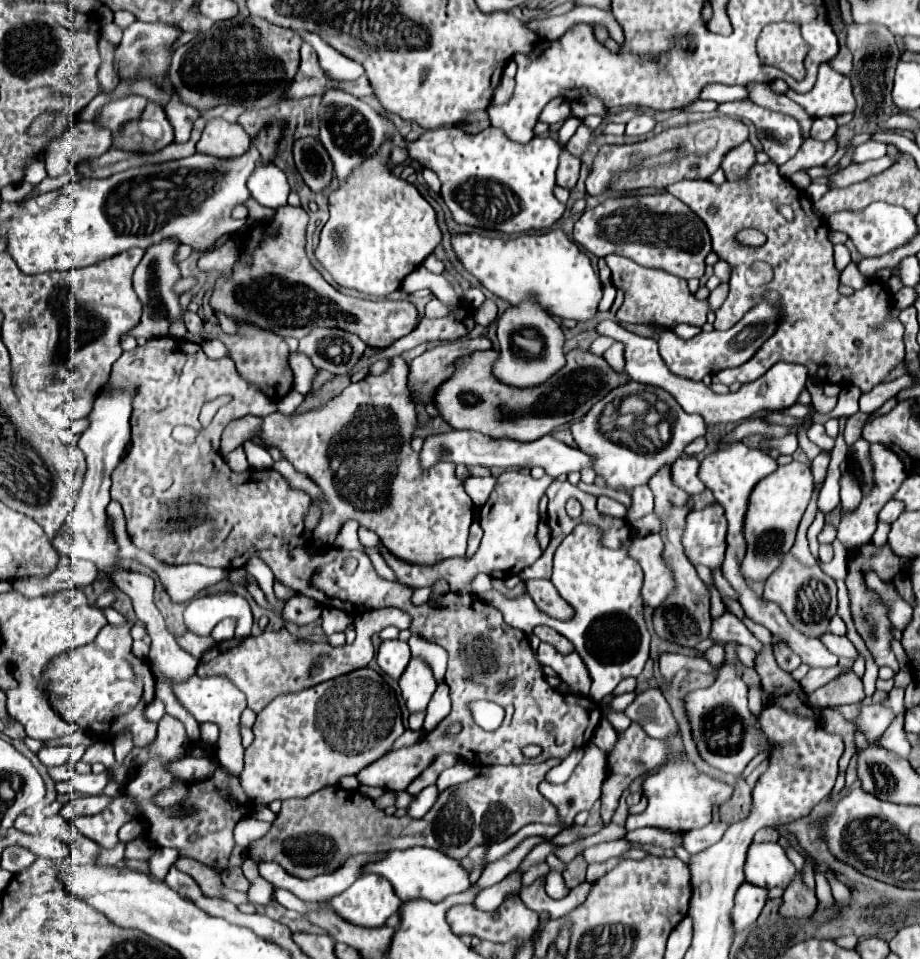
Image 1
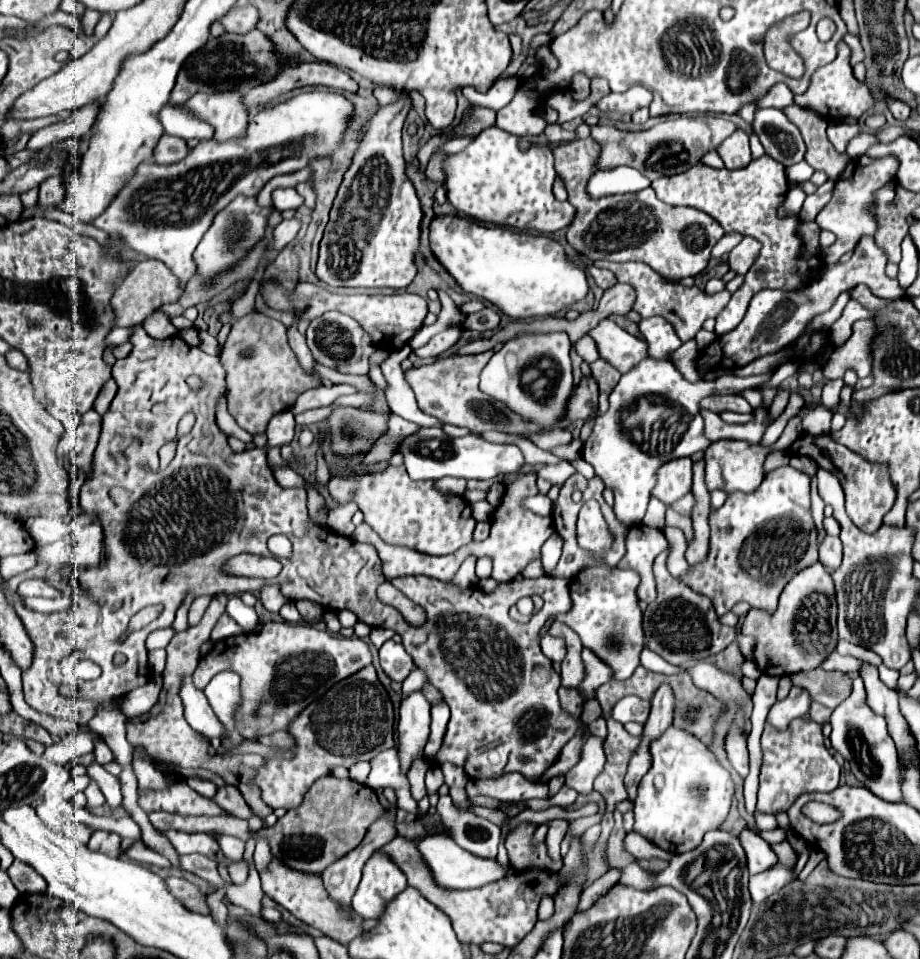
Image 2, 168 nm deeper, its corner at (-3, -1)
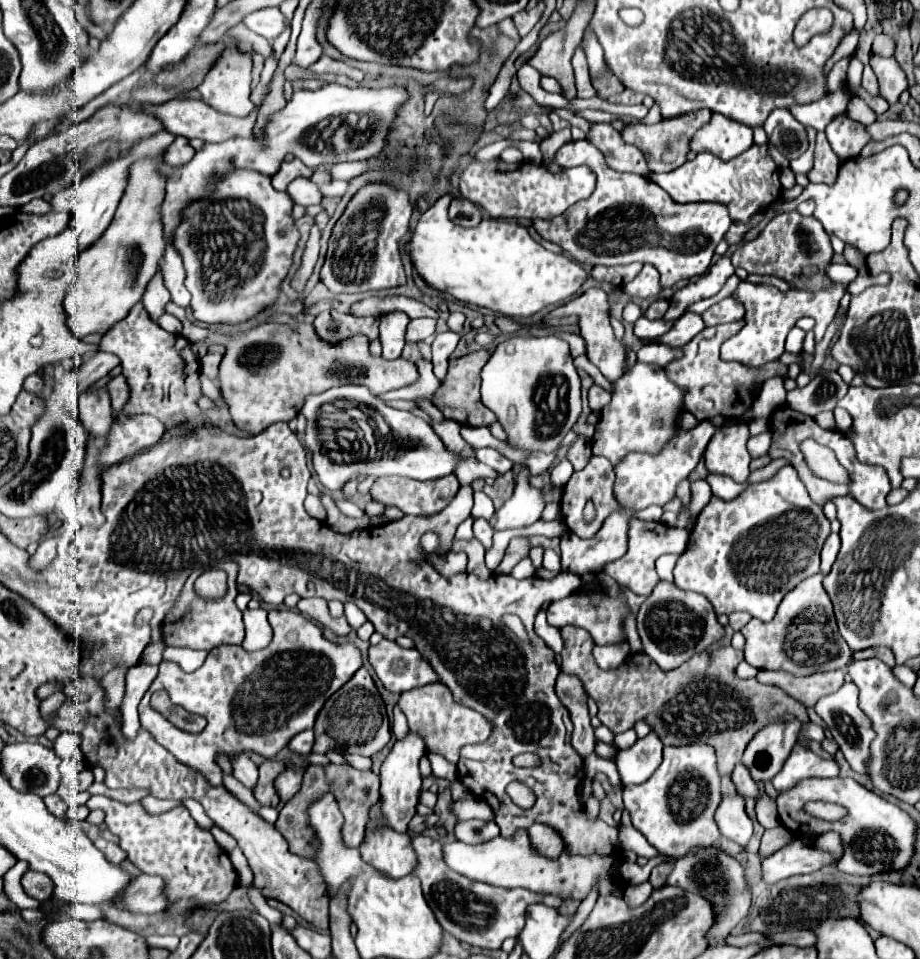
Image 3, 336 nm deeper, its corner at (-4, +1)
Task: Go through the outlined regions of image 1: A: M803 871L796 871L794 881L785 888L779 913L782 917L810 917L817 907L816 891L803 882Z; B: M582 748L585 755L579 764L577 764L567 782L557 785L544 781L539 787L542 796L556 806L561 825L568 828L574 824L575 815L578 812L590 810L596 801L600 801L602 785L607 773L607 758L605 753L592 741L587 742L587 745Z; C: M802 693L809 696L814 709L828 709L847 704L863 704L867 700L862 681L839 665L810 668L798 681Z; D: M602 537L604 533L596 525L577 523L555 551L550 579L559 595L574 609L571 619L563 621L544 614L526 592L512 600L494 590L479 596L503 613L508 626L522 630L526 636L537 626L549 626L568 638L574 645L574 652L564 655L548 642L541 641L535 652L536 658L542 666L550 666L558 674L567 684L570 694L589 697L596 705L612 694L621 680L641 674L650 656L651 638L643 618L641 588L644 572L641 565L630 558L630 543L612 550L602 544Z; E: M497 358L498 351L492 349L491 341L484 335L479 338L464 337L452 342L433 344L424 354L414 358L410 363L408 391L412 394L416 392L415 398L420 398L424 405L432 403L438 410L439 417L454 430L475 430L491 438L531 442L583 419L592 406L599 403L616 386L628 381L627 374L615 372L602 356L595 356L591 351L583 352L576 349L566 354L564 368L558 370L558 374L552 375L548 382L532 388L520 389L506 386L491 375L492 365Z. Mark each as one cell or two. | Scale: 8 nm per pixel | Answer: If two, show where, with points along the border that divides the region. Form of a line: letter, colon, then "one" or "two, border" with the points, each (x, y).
A: one
B: one
C: two, border (847, 670), (833, 677), (808, 695)
D: two, border (574, 651), (577, 652), (586, 666), (591, 678), (588, 696)
E: two, border (491, 349), (475, 350), (460, 356), (453, 363), (453, 372), (433, 395), (432, 403)

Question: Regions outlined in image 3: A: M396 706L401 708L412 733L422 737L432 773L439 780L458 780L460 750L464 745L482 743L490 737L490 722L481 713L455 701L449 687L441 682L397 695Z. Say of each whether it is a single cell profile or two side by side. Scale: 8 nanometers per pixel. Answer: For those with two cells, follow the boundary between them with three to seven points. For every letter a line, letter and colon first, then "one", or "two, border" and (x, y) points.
A: two, border (427, 754), (434, 752), (456, 765)

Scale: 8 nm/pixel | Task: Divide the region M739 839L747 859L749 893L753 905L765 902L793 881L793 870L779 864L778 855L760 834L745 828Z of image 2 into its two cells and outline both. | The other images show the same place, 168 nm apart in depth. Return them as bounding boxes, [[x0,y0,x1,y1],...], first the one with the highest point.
[[739,828,778,876],[749,864,793,905]]

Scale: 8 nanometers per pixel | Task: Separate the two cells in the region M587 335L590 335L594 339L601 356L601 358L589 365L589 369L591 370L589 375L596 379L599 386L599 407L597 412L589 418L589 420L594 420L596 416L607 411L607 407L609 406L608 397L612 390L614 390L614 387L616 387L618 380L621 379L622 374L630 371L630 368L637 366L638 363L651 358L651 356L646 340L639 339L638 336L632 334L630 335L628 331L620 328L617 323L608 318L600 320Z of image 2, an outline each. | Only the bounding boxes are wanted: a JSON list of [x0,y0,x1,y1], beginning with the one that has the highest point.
[[587,319,651,374],[589,359,622,420]]

